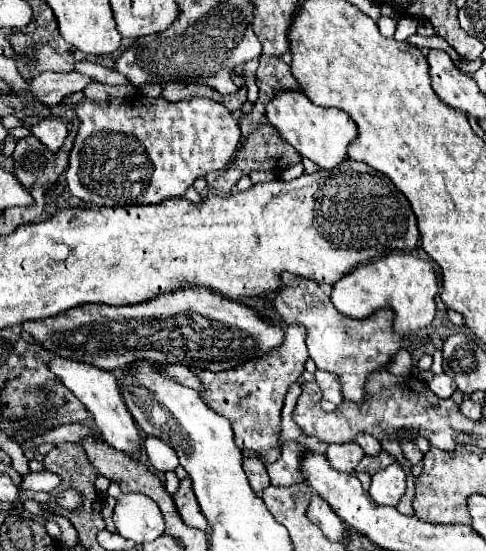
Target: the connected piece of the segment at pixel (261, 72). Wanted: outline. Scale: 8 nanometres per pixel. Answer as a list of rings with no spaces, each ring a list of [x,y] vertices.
[[[260,56],[260,66],[256,70],[256,84],[260,88],[258,98],[270,98],[270,100],[278,90],[300,90],[298,82],[290,72],[290,66],[282,58],[268,58],[268,56]]]

